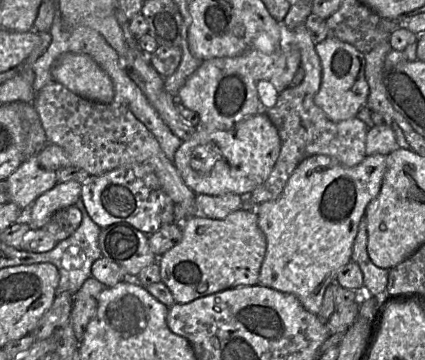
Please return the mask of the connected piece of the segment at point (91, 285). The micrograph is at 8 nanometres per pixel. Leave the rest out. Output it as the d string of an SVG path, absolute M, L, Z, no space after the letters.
M89 277L74 295L70 323L79 343L96 311L98 299L104 287L96 278Z

